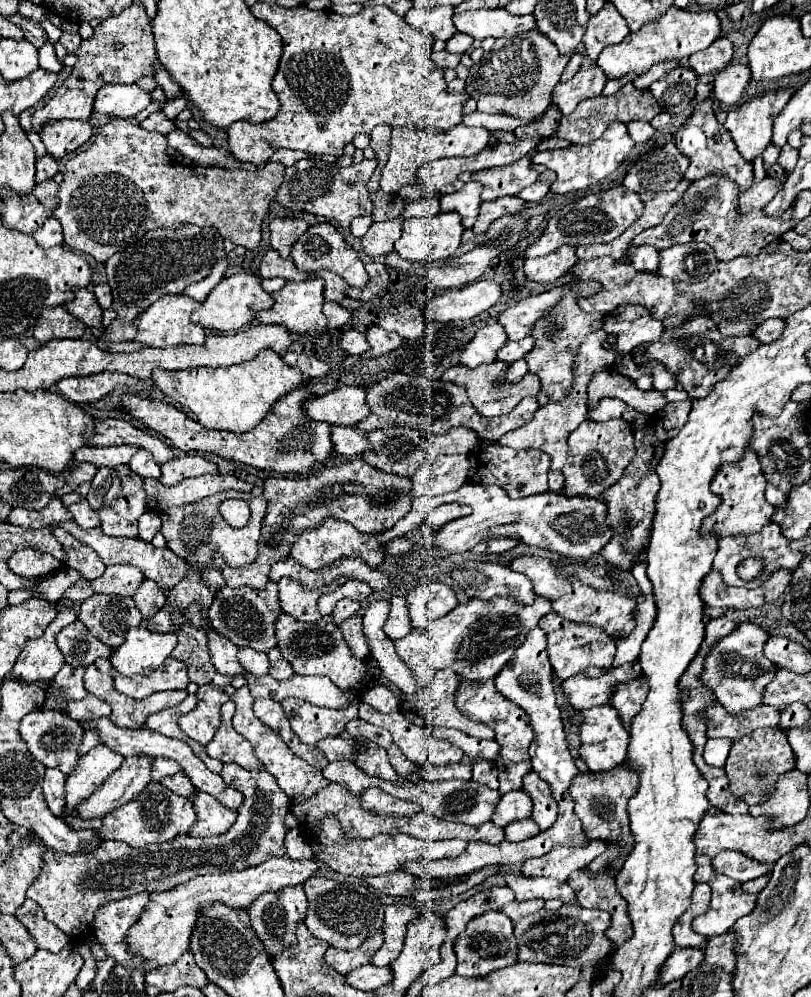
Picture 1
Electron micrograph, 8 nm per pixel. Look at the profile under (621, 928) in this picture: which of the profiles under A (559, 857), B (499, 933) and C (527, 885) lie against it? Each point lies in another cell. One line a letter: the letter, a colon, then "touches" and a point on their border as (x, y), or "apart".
A: touches (572, 872)
B: apart
C: touches (573, 892)

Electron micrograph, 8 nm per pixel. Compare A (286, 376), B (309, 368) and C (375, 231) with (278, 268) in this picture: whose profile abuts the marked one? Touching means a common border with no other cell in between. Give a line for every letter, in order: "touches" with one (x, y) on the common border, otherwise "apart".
A: apart
B: apart
C: apart

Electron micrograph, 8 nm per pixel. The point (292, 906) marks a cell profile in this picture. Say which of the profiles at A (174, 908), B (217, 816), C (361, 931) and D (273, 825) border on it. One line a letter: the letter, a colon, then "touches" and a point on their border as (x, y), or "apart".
A: touches (273, 892)
B: apart
C: touches (306, 901)
D: apart

